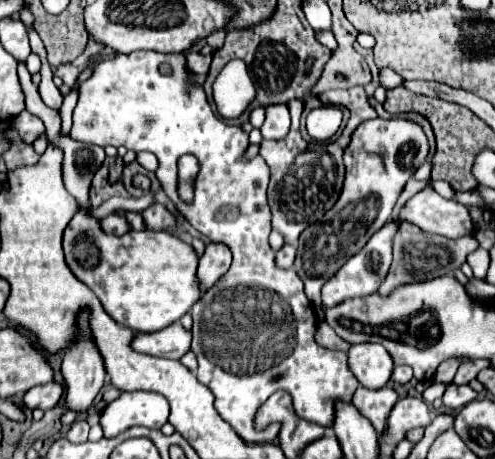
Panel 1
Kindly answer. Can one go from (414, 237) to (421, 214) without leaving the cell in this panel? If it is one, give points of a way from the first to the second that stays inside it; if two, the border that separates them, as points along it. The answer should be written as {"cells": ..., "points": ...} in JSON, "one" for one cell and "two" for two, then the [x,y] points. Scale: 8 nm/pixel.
{"cells":"two","points":[[410,199],[403,206],[400,213],[402,219],[408,220],[410,223],[415,224],[415,226],[422,228],[426,233],[433,233],[455,240]]}

